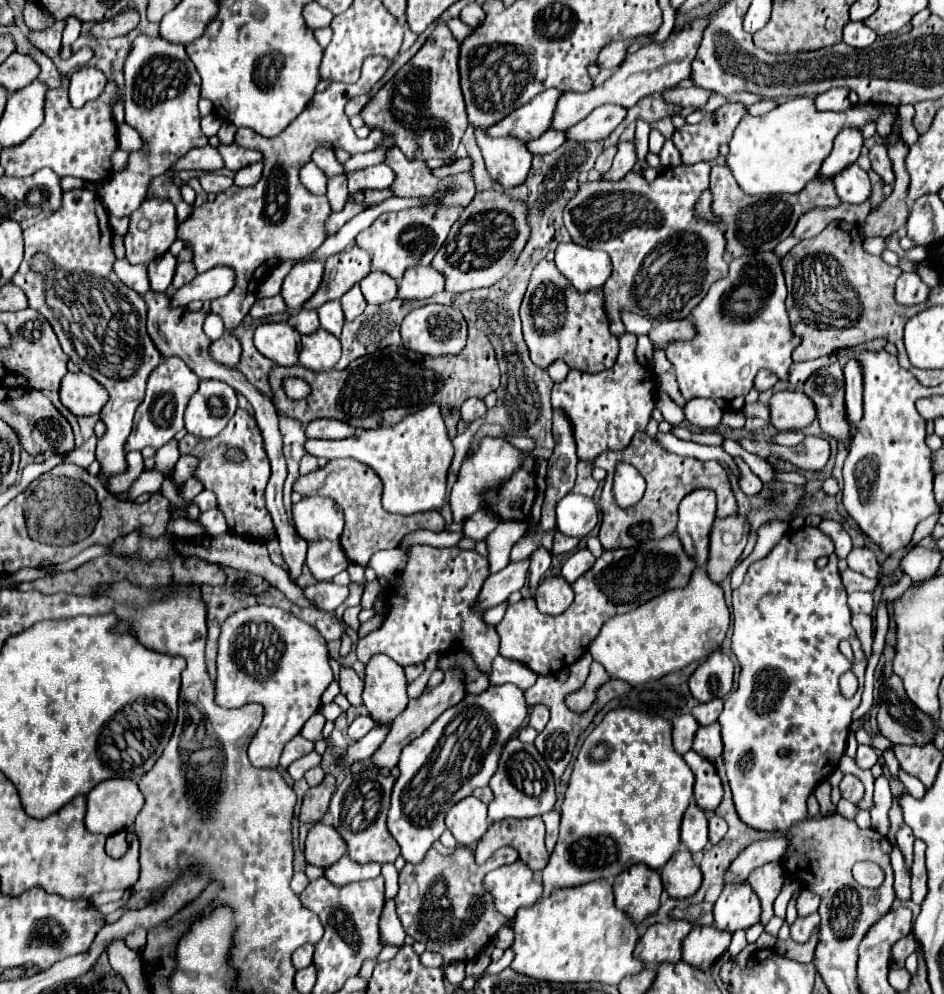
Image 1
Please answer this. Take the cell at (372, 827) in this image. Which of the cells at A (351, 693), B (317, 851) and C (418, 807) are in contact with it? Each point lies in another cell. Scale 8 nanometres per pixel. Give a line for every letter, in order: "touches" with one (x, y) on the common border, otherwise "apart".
A: apart
B: touches (341, 837)
C: touches (386, 819)

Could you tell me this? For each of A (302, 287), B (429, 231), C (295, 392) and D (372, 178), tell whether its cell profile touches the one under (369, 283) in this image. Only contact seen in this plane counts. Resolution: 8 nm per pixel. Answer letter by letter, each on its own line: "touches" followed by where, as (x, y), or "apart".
A: apart
B: touches (386, 273)
C: apart
D: apart

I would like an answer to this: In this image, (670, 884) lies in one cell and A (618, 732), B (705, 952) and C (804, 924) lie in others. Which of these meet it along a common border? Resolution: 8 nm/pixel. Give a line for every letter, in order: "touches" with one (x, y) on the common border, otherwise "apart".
A: touches (670, 857)
B: apart
C: apart

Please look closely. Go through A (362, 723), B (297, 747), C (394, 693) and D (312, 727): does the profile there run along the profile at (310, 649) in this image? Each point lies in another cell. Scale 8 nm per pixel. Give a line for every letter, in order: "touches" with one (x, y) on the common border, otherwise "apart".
A: apart
B: touches (285, 745)
C: apart
D: touches (307, 720)

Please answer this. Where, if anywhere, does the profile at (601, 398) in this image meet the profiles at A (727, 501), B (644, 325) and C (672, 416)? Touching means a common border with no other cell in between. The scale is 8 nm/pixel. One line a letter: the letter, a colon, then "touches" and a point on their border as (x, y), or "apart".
A: touches (617, 450)
B: touches (630, 332)
C: touches (655, 399)

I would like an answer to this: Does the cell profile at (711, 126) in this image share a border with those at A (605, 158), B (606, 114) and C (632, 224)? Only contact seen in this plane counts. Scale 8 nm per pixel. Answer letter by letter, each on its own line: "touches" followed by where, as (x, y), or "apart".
A: apart
B: apart
C: touches (694, 163)

